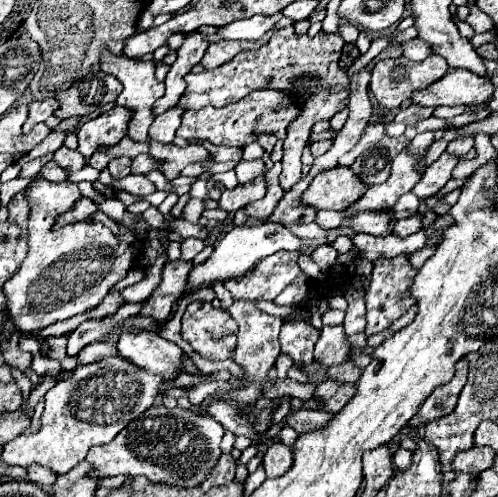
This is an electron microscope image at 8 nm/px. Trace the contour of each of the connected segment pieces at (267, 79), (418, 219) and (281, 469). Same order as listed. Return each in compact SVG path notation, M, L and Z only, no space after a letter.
M294 26L280 28L274 32L268 44L252 52L240 52L228 64L222 64L214 70L204 70L198 74L186 74L186 92L182 94L178 106L184 110L198 110L204 106L228 106L232 102L242 100L254 90L276 88L286 92L290 98L298 100L300 114L296 120L288 124L288 136L284 140L284 158L282 158L282 174L280 184L284 190L290 190L302 178L302 150L308 142L312 126L320 120L330 120L334 114L344 110L350 96L350 80L346 70L338 66L338 56L342 54L344 40L340 34L318 32L316 36L296 34Z
M416 214L412 218L406 218L406 220L398 220L394 224L394 234L396 236L410 236L410 234L420 230L420 224L422 224L422 216L420 214Z
M272 444L264 458L262 458L262 464L266 468L266 474L268 478L278 478L282 474L286 474L292 466L292 450L284 444Z

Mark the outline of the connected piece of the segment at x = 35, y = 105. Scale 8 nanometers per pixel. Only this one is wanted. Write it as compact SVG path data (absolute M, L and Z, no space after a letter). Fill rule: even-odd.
M48 98L48 100L44 100L44 102L32 102L30 104L30 114L28 114L28 120L26 120L26 124L24 124L24 130L26 132L30 132L36 124L40 124L40 122L44 122L48 116L52 116L54 112L56 112L56 108L58 108L58 104L56 104L56 100L54 98Z

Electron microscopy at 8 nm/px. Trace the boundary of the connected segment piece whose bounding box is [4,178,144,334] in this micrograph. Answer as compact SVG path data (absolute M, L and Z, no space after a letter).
M36 178L28 186L28 202L30 202L28 254L26 254L20 270L4 286L10 316L16 320L18 330L24 334L42 330L58 320L72 318L84 310L98 306L102 302L102 298L110 292L110 288L116 282L120 282L122 278L126 278L128 270L136 266L136 258L144 254L144 242L140 238L136 238L136 234L132 230L128 230L124 226L120 226L118 234L112 234L104 224L80 220L80 222L66 224L66 226L54 230L58 216L72 210L80 198L82 198L80 190L74 182L48 182L44 178Z

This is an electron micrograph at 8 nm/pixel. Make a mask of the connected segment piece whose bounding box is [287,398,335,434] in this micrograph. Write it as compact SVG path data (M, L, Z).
M292 398L291 405L290 413L287 416L287 425L292 426L298 434L308 432L308 430L324 428L335 415L326 411L303 409L303 401L299 398Z

